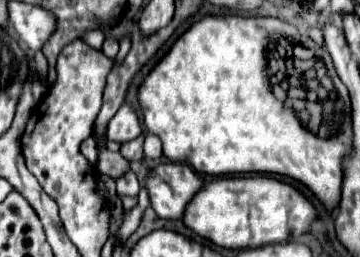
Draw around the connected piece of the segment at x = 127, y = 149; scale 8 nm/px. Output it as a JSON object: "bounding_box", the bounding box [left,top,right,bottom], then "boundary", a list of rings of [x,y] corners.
{"bounding_box":[120,136,144,162],"boundary":[[[138,136],[138,138],[130,140],[130,142],[124,142],[120,152],[122,152],[122,156],[124,156],[128,162],[132,162],[132,160],[142,160],[142,156],[144,156],[142,144],[144,144],[144,136]]]}

